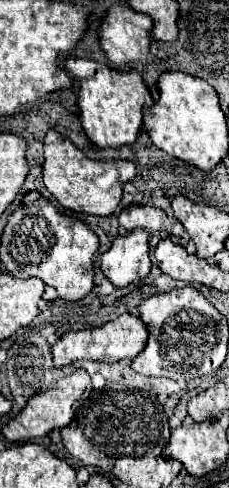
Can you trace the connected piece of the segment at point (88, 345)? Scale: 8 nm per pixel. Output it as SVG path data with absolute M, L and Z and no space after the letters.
M124 313L124 315L116 317L114 321L102 325L102 327L64 333L56 341L56 345L52 347L52 357L54 357L56 367L68 365L76 359L92 359L92 361L108 361L108 363L114 363L114 361L120 361L120 359L132 361L144 349L146 339L148 339L148 329L146 329L144 321L136 315Z

